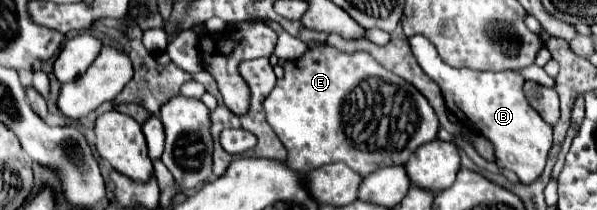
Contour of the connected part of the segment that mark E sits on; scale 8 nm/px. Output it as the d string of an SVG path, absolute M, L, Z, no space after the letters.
M317 45L299 59L285 61L285 75L277 79L275 89L265 99L265 113L271 129L287 149L287 163L293 171L309 173L333 161L345 161L359 175L369 175L383 165L405 165L409 155L423 143L437 139L439 119L429 101L405 79L381 67L369 53L343 53L335 47Z

